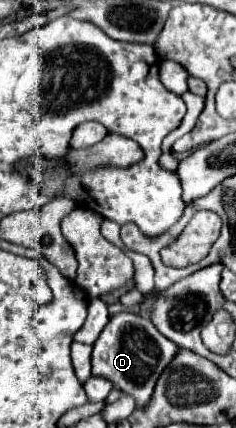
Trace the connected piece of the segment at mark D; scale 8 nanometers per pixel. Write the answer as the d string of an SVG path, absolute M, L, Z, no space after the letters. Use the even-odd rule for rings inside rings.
M120 312L110 318L94 344L92 374L110 380L114 388L132 396L136 400L136 408L140 410L140 406L146 406L152 398L156 380L160 378L166 364L174 358L176 350L178 348L168 338L164 338L150 320L132 312Z

